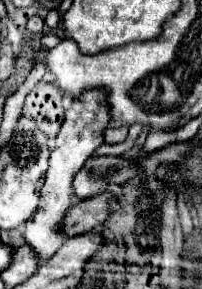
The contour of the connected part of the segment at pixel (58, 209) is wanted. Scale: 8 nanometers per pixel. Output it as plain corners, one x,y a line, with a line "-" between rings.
91,90
83,94
81,98
73,102
73,108
65,112
65,120
57,134
57,146
49,156
49,170
45,176
45,186
41,188
41,202
25,224
25,240
33,248
39,264
45,264
67,240
67,234
63,232
61,222
69,206
73,206
71,178
75,172
81,170
81,166
95,152
95,148
103,144
103,130
109,126
109,120
111,118
109,118
109,108
107,108
103,90

